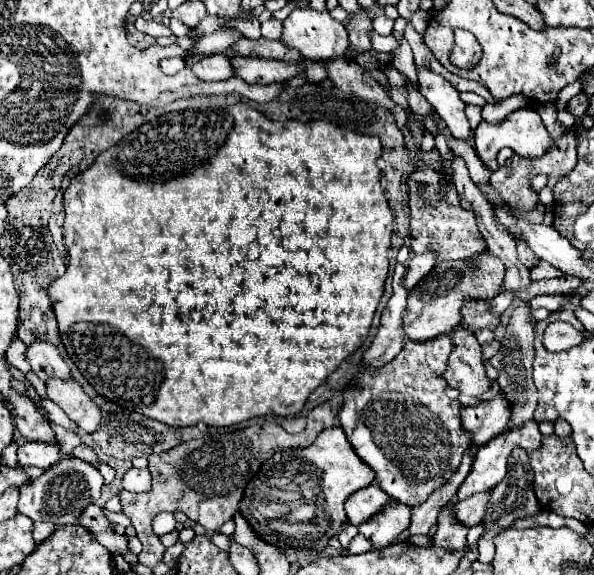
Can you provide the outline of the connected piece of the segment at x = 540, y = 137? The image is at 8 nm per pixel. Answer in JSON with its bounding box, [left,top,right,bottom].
[474,108,552,170]

